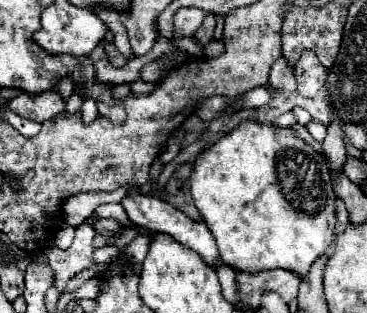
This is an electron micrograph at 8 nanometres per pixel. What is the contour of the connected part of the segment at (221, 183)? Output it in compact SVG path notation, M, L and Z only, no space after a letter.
M246 120L242 124L238 124L234 130L222 134L222 138L208 146L194 162L192 174L190 174L190 194L194 198L194 204L198 208L198 212L204 218L204 224L208 226L208 230L214 234L216 242L218 242L218 250L220 250L220 258L224 264L232 266L234 270L242 272L260 272L260 270L272 270L272 268L284 268L284 270L292 270L296 274L300 274L302 278L306 276L306 272L310 270L310 266L314 264L314 260L318 256L322 256L328 246L332 244L332 230L336 224L336 194L330 182L330 170L326 160L322 158L322 154L318 154L308 142L304 142L302 138L298 138L294 134L292 128L280 128L274 126L270 122L258 122L258 120Z

